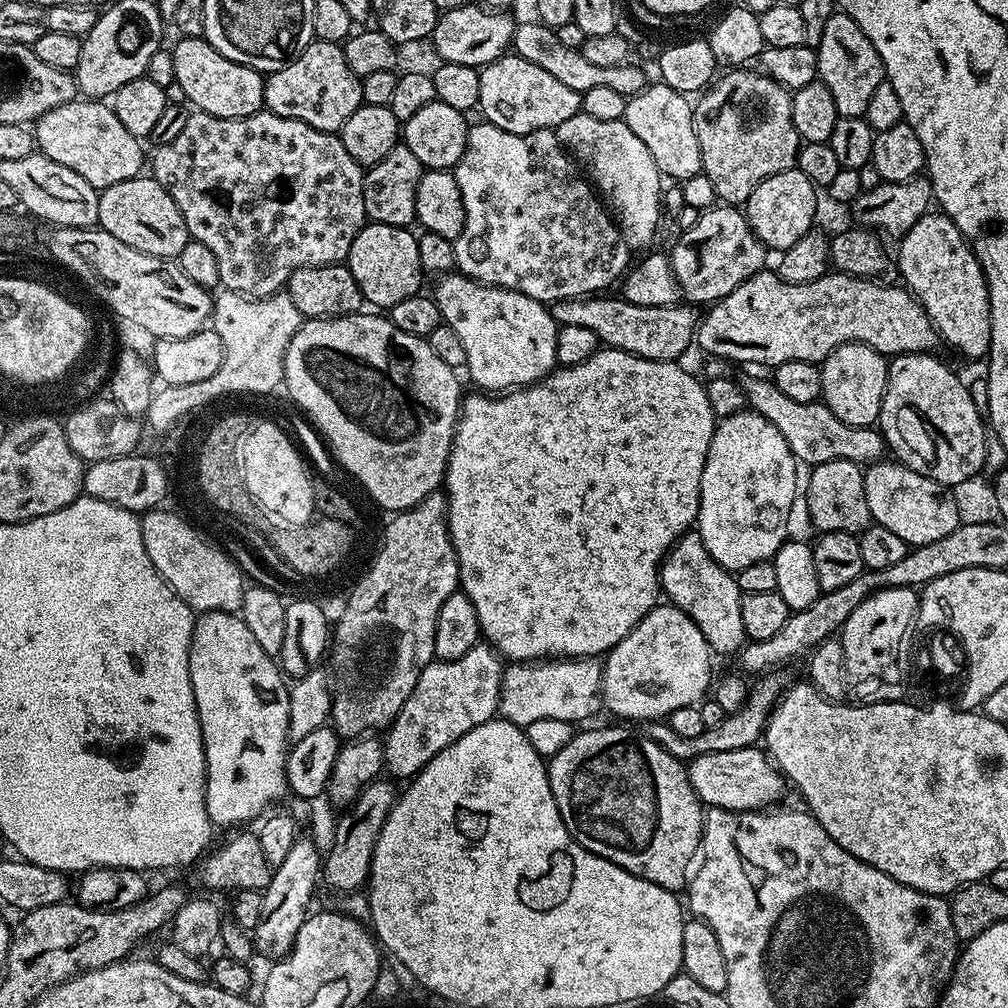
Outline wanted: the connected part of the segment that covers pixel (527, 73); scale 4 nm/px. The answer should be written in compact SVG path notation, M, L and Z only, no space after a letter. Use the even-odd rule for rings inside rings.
M505 54L494 62L479 69L480 85L478 94L479 111L484 111L483 119L510 134L530 134L543 128L554 130L566 118L580 111L581 93L570 90L570 86L558 82L554 74L526 62L526 58L515 54Z

